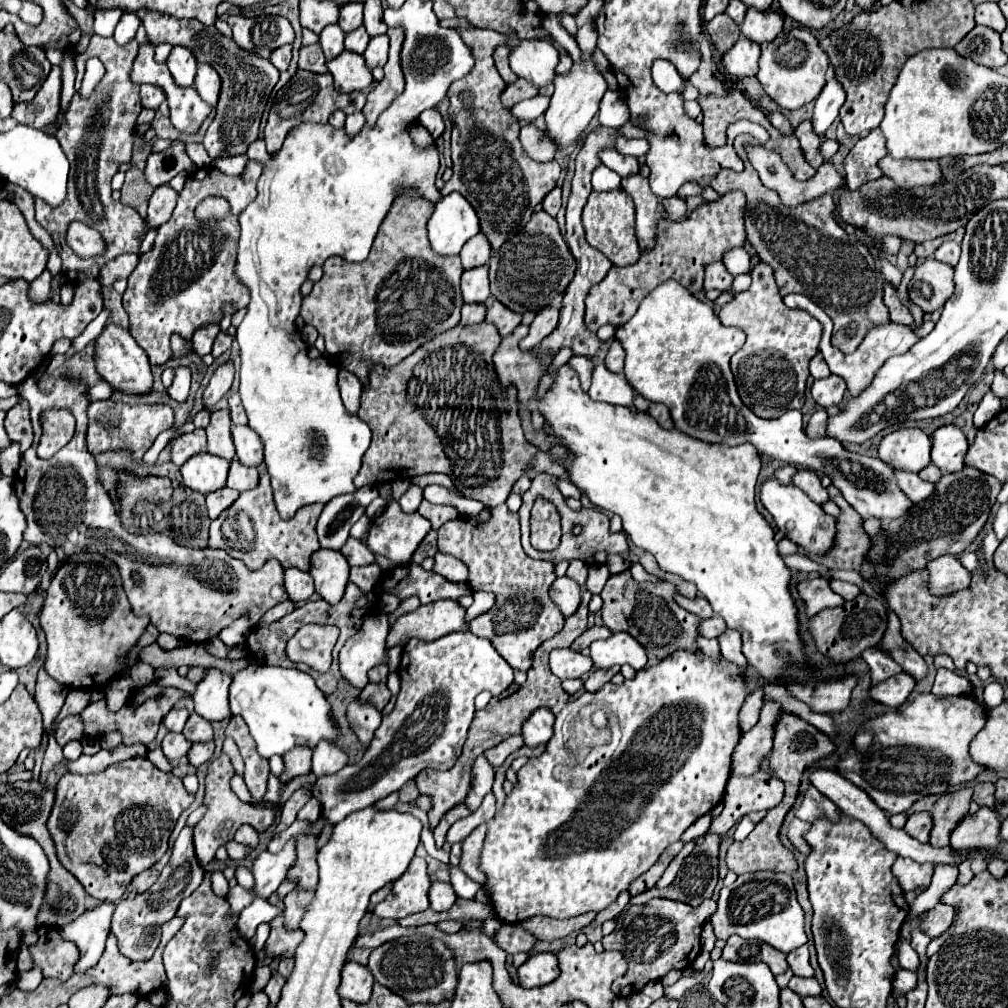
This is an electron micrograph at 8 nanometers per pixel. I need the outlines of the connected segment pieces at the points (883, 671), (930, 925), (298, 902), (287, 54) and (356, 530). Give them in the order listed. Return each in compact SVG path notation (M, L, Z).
M872 647L872 649L866 649L862 653L862 659L868 663L870 667L870 677L872 677L872 683L870 683L870 689L872 685L878 685L882 681L886 681L888 677L896 675L902 671L902 667L890 657L890 653L886 653L884 649L880 647Z
M938 903L938 905L932 907L930 913L926 915L926 919L924 919L924 923L922 923L922 929L934 939L934 937L942 935L942 933L952 925L952 919L954 919L954 907Z
M290 891L284 897L286 929L298 929L300 927L300 921L306 915L306 909L308 909L312 899L314 899L314 891Z
M290 45L278 47L278 49L270 55L270 63L272 63L278 71L286 71L290 59L292 59L292 47L290 47Z
M366 513L362 515L362 517L352 526L350 536L356 539L361 539L366 533L370 521L371 519L368 517L368 515L366 515Z

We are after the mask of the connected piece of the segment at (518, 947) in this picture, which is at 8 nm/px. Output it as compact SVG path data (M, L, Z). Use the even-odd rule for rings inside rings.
M502 925L494 937L498 947L502 947L506 953L514 955L520 951L530 951L536 937L532 937L528 931L524 931L520 925Z

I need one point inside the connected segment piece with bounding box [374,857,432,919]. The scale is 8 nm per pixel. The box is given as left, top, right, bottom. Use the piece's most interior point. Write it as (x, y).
(409, 895)

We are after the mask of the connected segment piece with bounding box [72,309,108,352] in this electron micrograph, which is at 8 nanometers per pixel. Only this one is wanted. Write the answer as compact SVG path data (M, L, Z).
M104 309L90 325L87 325L84 332L72 341L72 347L74 347L76 352L82 351L90 341L94 341L100 335L100 331L104 329L106 321L108 321L108 309Z

